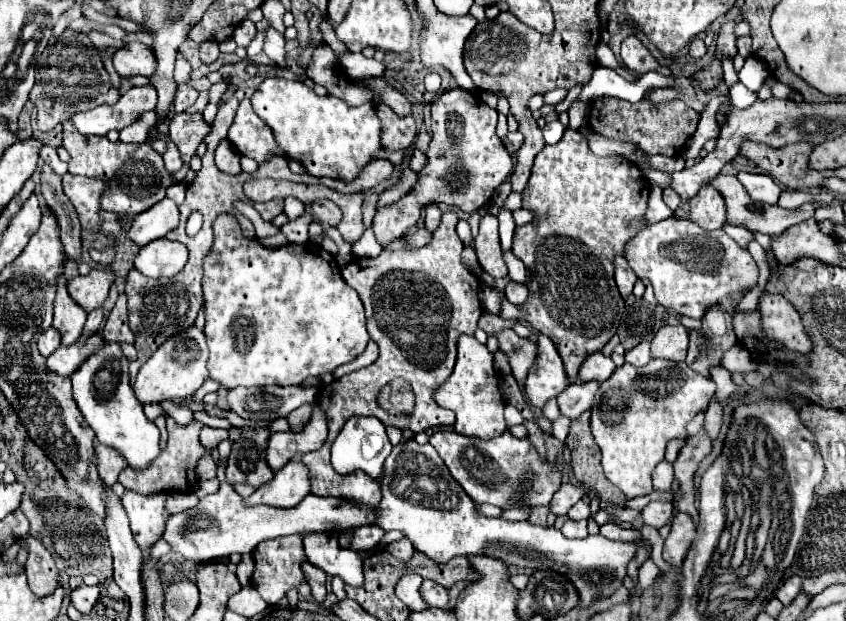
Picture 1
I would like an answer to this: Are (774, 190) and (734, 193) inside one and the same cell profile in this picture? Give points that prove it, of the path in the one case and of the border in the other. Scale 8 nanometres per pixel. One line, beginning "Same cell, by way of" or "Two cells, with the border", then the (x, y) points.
Two cells, with the border (737, 177), (754, 201), (761, 201), (763, 204), (770, 205), (777, 204)

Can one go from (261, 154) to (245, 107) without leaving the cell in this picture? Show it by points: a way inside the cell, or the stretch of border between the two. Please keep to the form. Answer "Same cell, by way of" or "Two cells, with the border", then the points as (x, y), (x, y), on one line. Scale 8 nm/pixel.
Same cell, by way of (242, 126)

